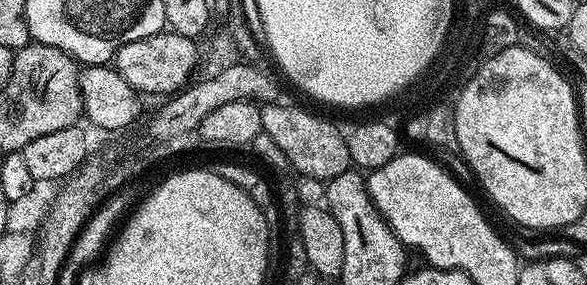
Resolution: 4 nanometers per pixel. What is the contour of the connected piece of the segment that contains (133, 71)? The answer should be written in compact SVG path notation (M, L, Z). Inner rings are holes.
M164 31L154 33L145 39L137 39L133 43L125 43L125 47L115 52L113 67L123 76L125 83L132 85L141 95L147 93L174 95L187 88L189 82L196 76L195 68L201 65L200 59L195 56L195 50L191 48L194 39Z

